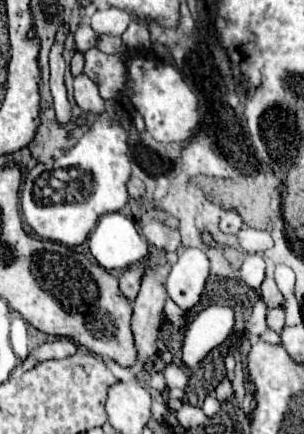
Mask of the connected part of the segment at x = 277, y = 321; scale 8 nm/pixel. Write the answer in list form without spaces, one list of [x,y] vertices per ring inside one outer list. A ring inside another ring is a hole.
[[[278,306],[278,308],[266,308],[266,324],[268,324],[270,330],[278,330],[282,334],[284,320],[286,320],[286,310],[282,306]]]

